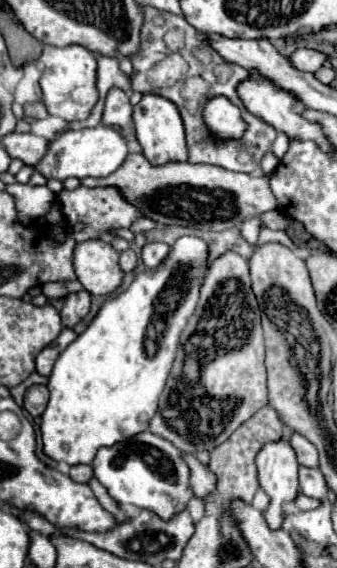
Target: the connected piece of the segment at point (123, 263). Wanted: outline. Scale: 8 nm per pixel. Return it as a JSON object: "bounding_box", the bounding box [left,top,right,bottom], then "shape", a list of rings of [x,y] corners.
{"bounding_box":[119,249,139,273],"shape":[[[131,249],[119,253],[119,267],[121,267],[121,271],[125,271],[125,273],[133,271],[135,265],[137,265],[137,261],[139,261],[139,257],[137,257],[137,253],[133,253]]]}

